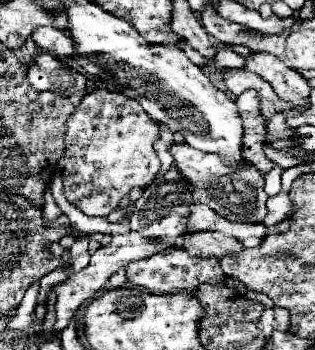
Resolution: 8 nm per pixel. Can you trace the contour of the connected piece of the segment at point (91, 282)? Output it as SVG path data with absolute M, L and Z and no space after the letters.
M128 232L124 236L114 236L112 242L108 246L100 246L92 258L90 258L90 264L72 274L70 278L66 278L62 284L54 286L54 292L56 292L56 316L58 316L58 332L62 328L66 328L66 324L70 322L70 316L76 314L76 310L90 298L94 298L94 294L98 290L104 288L104 284L108 282L108 278L118 272L120 268L124 268L126 264L130 262L138 262L138 260L148 260L150 256L154 256L158 250L162 248L162 242L158 242L156 238L142 238L138 232Z

